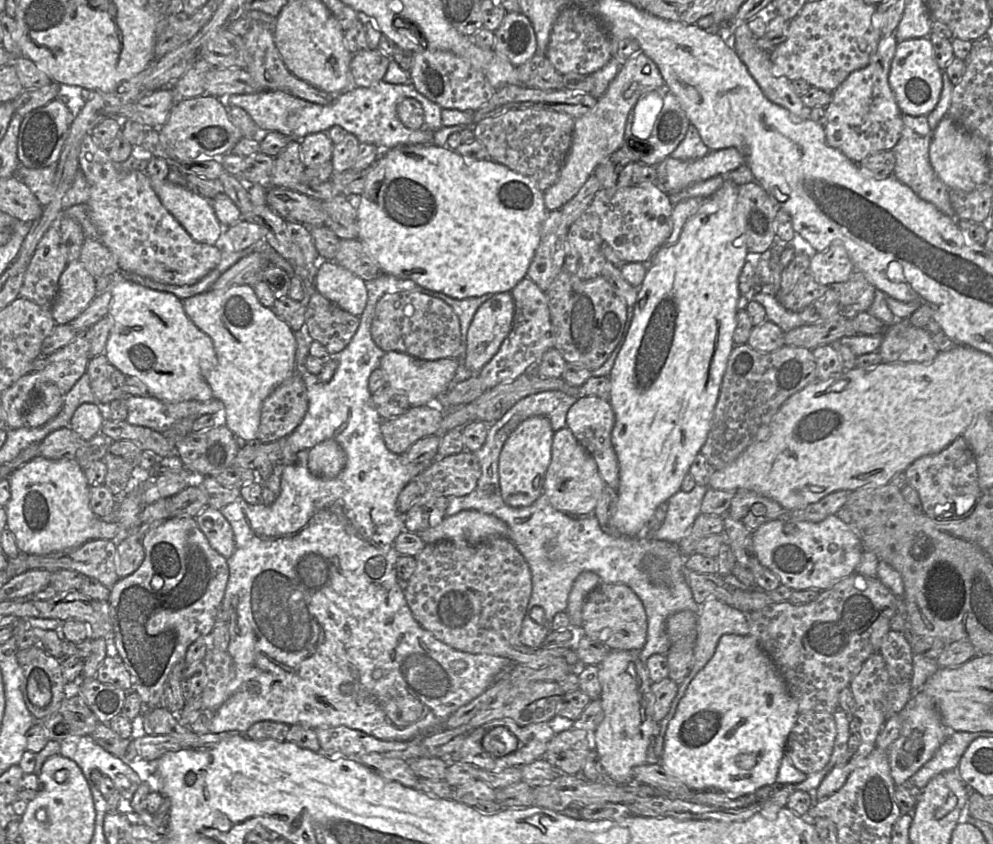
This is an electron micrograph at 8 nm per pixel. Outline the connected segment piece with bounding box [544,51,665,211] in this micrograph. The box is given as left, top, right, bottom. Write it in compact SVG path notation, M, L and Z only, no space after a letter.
M639 51L622 64L605 93L597 99L594 108L575 119L571 145L559 176L555 183L544 191L544 204L548 211L561 209L577 194L596 166L619 149L623 143L629 114L639 98L648 92L657 91L664 83L657 65L643 51Z

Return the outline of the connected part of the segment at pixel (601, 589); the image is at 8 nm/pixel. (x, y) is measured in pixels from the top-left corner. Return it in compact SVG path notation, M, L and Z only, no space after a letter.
M600 583L584 601L580 633L593 641L601 642L610 650L639 651L644 647L647 638L644 606L627 585Z

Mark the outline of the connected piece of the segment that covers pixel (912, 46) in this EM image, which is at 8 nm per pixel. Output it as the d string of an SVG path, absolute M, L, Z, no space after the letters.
M928 37L912 38L897 43L888 83L902 114L926 116L935 108L942 91L942 77Z

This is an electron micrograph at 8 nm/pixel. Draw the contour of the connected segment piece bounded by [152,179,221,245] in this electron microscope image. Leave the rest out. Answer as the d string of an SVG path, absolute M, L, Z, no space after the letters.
M152 180L164 207L198 242L214 245L221 234L211 202L198 192L166 180Z

